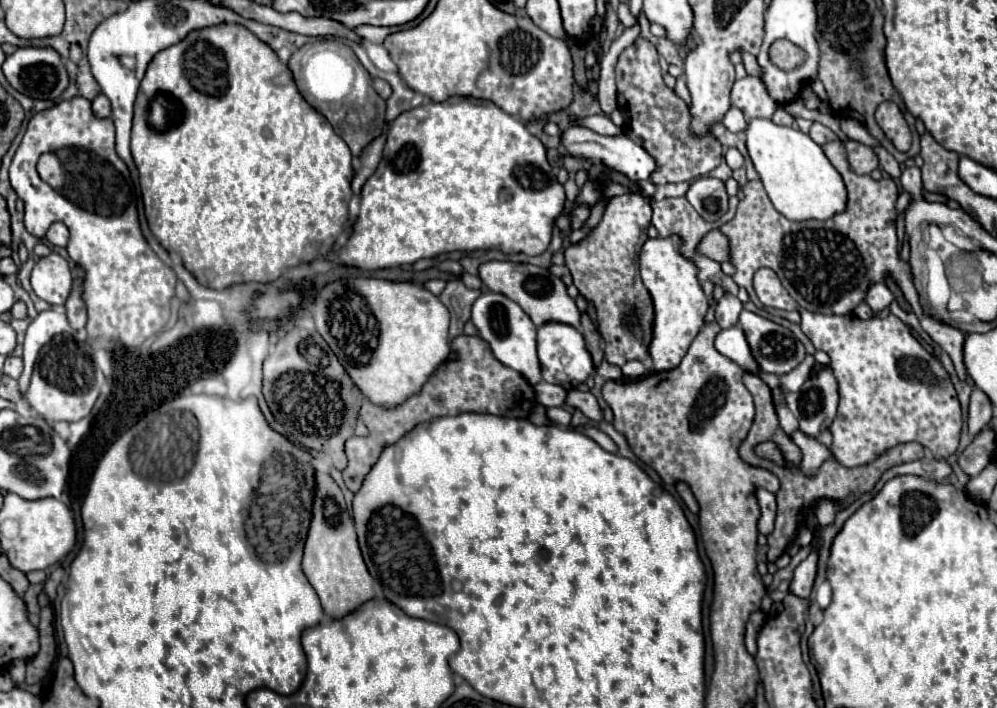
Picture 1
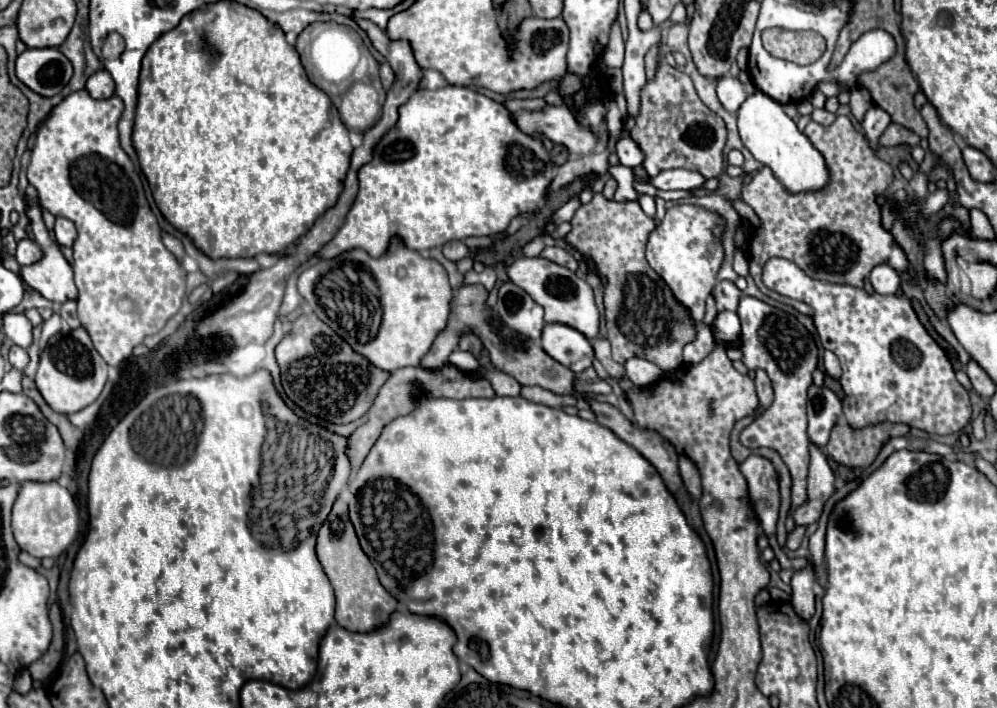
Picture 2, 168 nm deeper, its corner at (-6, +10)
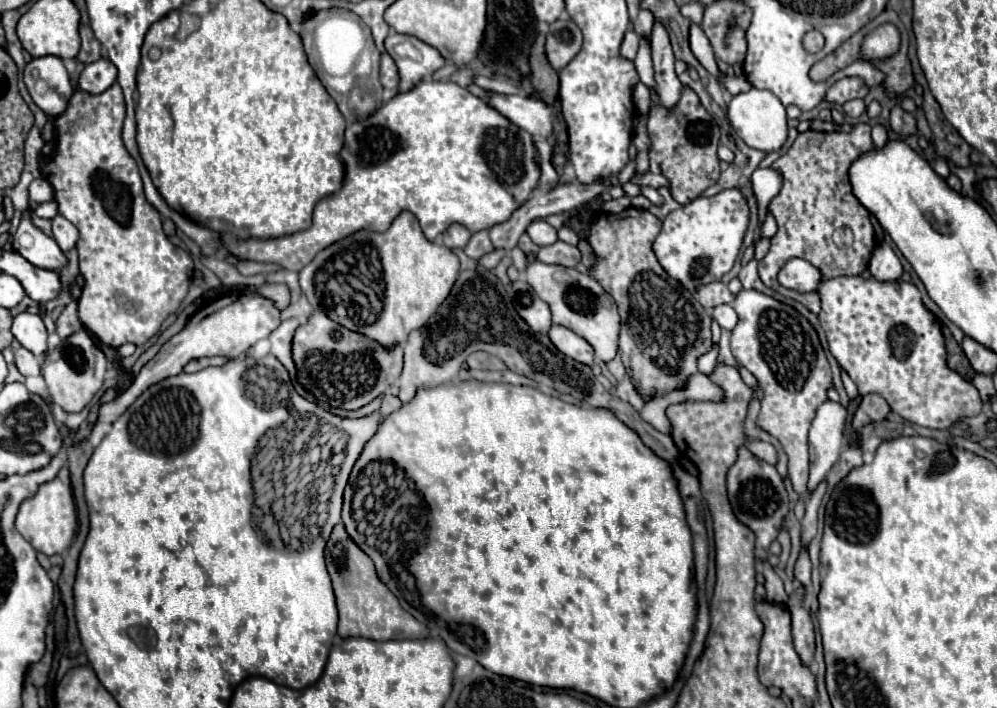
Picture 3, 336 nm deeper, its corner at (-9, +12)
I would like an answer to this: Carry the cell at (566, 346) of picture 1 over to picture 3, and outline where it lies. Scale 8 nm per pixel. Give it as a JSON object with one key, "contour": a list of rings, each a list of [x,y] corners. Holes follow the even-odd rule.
{"contour":[[[551,325],[549,339],[563,355],[567,355],[583,365],[589,365],[589,367],[593,365],[593,347],[583,337],[573,333],[571,329],[567,329],[563,325]]]}

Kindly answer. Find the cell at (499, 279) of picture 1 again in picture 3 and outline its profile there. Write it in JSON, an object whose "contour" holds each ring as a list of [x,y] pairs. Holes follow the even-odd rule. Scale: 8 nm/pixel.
{"contour":[[[535,259],[525,269],[525,281],[533,287],[533,291],[545,303],[549,303],[549,309],[553,313],[553,323],[563,325],[575,331],[585,341],[589,341],[589,345],[595,349],[597,359],[611,361],[619,353],[617,349],[617,333],[619,333],[617,305],[613,305],[613,299],[601,289],[601,285],[591,275],[579,273],[573,267],[547,265]]]}

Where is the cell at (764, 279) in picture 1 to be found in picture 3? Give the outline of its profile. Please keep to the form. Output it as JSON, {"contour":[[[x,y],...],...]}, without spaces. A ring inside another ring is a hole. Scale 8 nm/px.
{"contour":[[[789,259],[777,281],[793,291],[815,291],[821,297],[819,321],[827,333],[829,351],[849,373],[859,395],[881,395],[891,411],[929,429],[949,429],[955,421],[975,417],[981,411],[977,389],[947,367],[945,339],[933,315],[923,307],[913,283],[881,283],[863,277],[823,279],[821,271],[805,259]],[[879,365],[891,365],[893,373],[875,373]],[[877,375],[877,379],[873,379]]]}

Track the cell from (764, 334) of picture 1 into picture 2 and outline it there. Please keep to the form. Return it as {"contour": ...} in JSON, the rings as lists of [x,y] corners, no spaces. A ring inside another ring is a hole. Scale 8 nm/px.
{"contour":[[[744,295],[736,313],[742,321],[742,363],[748,369],[764,369],[774,389],[772,405],[740,433],[740,443],[750,449],[776,449],[782,461],[788,465],[792,475],[792,505],[786,520],[786,529],[790,533],[796,526],[792,514],[796,507],[806,501],[806,475],[810,461],[810,441],[806,435],[806,395],[812,385],[812,373],[818,367],[818,349],[808,329],[794,315],[784,313],[756,297]]]}

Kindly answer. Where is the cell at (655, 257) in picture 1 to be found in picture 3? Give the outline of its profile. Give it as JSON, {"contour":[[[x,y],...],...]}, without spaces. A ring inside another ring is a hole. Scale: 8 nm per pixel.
{"contour":[[[727,189],[713,197],[697,197],[665,217],[653,251],[669,277],[695,293],[701,285],[719,281],[733,267],[747,223],[749,207],[737,189]]]}

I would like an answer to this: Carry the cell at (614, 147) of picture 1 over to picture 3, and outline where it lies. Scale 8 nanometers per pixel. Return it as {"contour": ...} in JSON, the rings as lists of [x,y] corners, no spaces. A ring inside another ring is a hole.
{"contour":[[[489,93],[489,105],[493,105],[501,115],[505,115],[509,121],[529,131],[531,135],[549,139],[555,133],[555,107],[547,105],[541,99]]]}

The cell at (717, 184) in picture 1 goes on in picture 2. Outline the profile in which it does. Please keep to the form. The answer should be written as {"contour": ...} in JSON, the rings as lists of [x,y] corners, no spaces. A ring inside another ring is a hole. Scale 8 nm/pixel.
{"contour":[[[668,169],[668,171],[662,171],[662,173],[658,173],[656,177],[650,179],[650,183],[656,189],[664,189],[664,191],[670,191],[670,189],[696,189],[704,181],[706,179],[700,173],[688,171],[688,169]]]}

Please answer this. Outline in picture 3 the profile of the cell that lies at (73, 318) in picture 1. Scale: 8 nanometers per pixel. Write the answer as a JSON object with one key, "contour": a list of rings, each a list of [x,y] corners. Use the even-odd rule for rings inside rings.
{"contour":[[[71,301],[71,303],[63,309],[63,313],[59,315],[59,319],[57,319],[57,333],[65,339],[65,337],[69,337],[71,333],[75,333],[77,329],[81,329],[81,321],[79,321],[79,317],[77,317],[77,301]]]}

